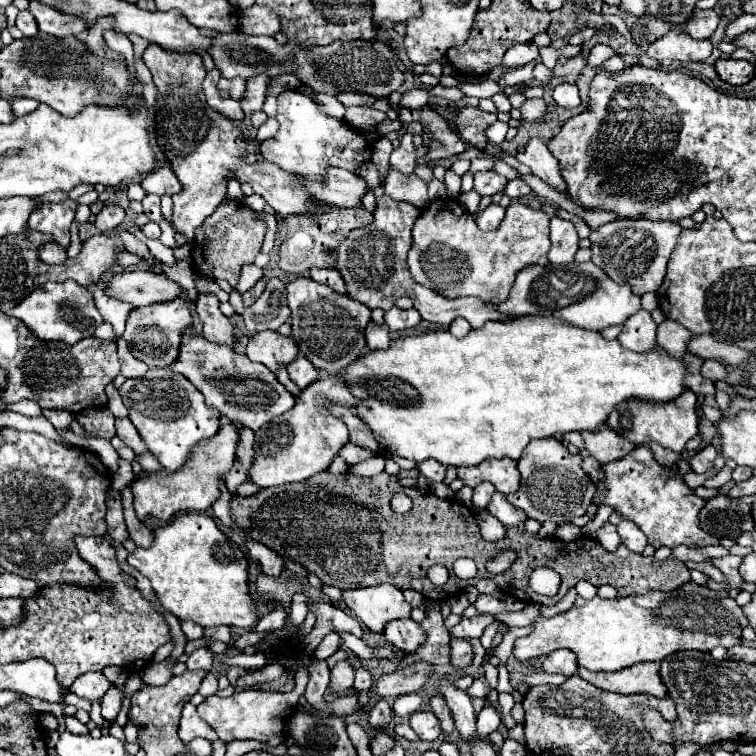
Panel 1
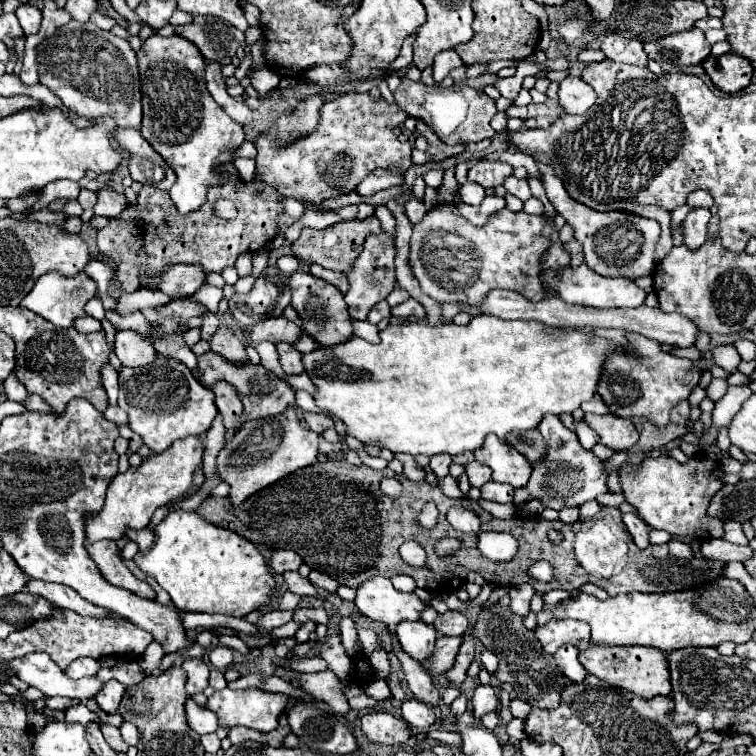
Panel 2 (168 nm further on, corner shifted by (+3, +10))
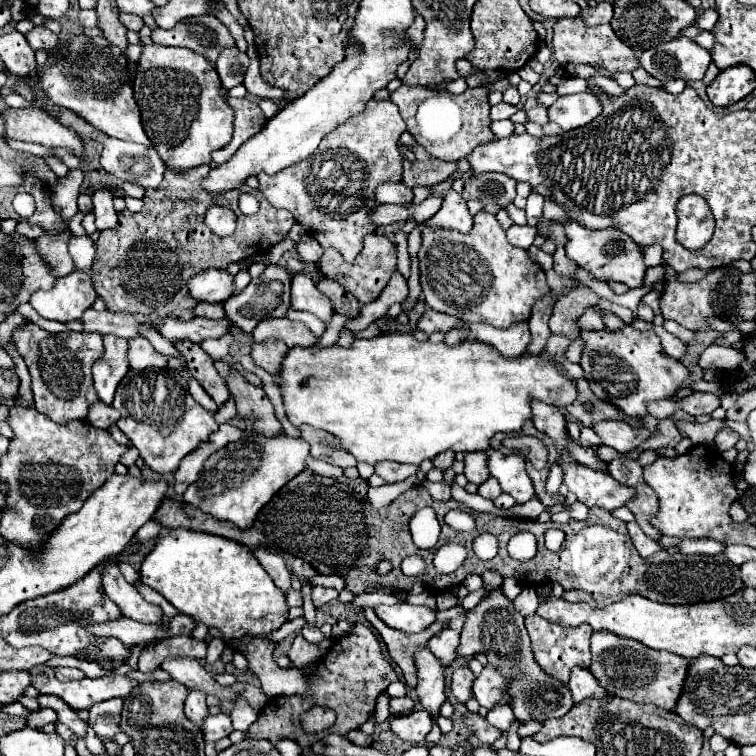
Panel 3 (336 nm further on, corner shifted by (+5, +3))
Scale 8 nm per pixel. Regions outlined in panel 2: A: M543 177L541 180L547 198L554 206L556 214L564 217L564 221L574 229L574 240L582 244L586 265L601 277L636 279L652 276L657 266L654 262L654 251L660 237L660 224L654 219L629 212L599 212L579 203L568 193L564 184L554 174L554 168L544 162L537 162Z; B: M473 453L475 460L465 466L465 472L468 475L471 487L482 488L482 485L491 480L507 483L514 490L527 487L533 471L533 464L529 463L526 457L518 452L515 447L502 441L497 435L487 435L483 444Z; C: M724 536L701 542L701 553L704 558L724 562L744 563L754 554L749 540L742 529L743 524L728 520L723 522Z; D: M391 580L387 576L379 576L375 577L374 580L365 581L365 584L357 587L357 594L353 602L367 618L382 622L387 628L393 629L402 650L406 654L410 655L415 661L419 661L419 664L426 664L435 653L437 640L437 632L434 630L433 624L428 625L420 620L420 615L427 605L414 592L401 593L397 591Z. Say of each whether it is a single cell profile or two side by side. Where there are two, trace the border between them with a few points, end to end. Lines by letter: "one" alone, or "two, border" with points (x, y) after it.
A: one
B: two, border (475, 460), (483, 462), (491, 470), (493, 479)
C: two, border (721, 538), (737, 544), (748, 545)
D: two, border (419, 620), (401, 620), (392, 628)

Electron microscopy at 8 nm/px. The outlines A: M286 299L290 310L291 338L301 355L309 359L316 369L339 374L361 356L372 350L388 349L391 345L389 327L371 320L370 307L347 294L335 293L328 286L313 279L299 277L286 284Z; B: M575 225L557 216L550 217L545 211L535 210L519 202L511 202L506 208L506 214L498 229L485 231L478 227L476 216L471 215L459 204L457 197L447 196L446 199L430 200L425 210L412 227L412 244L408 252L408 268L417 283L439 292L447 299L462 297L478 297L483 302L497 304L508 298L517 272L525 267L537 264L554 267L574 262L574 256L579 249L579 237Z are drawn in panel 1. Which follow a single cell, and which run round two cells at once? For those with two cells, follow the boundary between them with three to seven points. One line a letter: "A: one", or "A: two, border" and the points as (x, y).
A: two, border (371, 320), (363, 331), (366, 345), (371, 350)
B: two, border (550, 219), (549, 239), (551, 246), (548, 250), (547, 258), (551, 266)

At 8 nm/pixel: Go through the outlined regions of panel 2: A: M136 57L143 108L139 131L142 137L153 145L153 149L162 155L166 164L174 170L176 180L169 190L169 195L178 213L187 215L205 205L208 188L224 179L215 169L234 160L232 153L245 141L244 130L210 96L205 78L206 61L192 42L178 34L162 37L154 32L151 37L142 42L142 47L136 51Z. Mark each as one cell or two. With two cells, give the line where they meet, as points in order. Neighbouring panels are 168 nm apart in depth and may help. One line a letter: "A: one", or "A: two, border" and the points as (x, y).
A: one

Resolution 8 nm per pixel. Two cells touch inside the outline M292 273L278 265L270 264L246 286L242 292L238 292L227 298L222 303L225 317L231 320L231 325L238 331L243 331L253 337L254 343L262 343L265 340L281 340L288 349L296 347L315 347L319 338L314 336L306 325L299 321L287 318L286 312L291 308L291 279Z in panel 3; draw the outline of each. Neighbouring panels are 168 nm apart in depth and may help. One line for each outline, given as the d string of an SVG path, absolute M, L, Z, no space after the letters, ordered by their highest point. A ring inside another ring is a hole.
M270 264L246 286L242 292L238 292L227 298L222 303L225 317L231 320L231 325L236 326L238 331L243 331L247 335L253 332L256 325L263 318L283 318L291 308L291 279L292 273L278 265Z
M263 318L256 325L251 336L254 343L262 343L265 340L281 340L288 349L296 347L315 347L319 338L310 332L306 325L299 321L283 318Z

